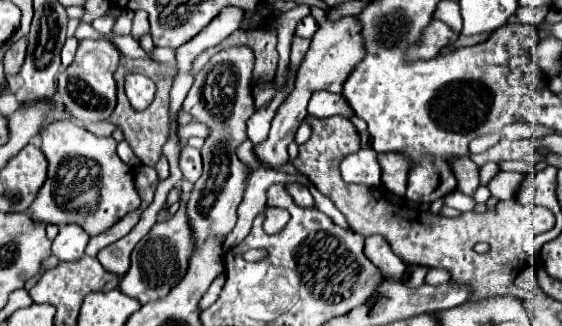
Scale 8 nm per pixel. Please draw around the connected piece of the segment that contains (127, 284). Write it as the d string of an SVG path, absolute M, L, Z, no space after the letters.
M186 197L180 199L182 207L176 215L172 215L168 221L164 223L156 223L148 235L144 235L144 239L138 241L138 245L132 251L132 265L128 269L128 273L122 277L120 283L120 291L142 301L154 301L160 299L164 295L168 295L168 291L186 275L188 269L188 257L192 255L192 231L188 227L188 217L186 217Z

